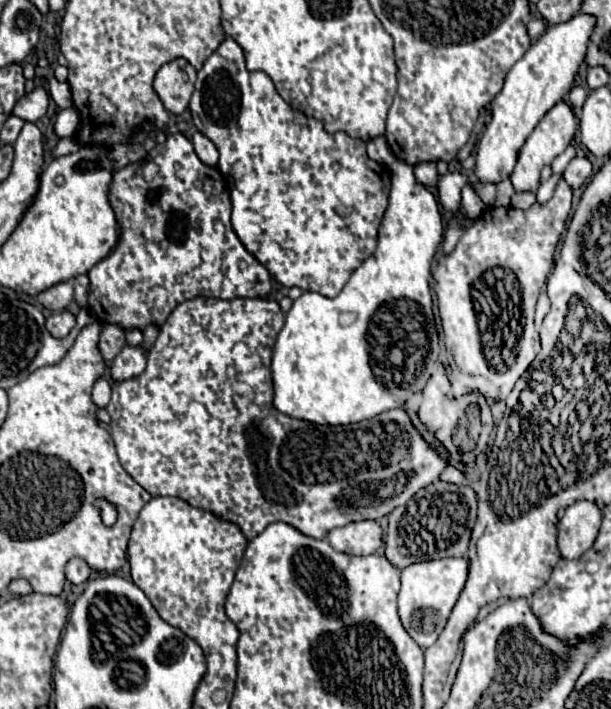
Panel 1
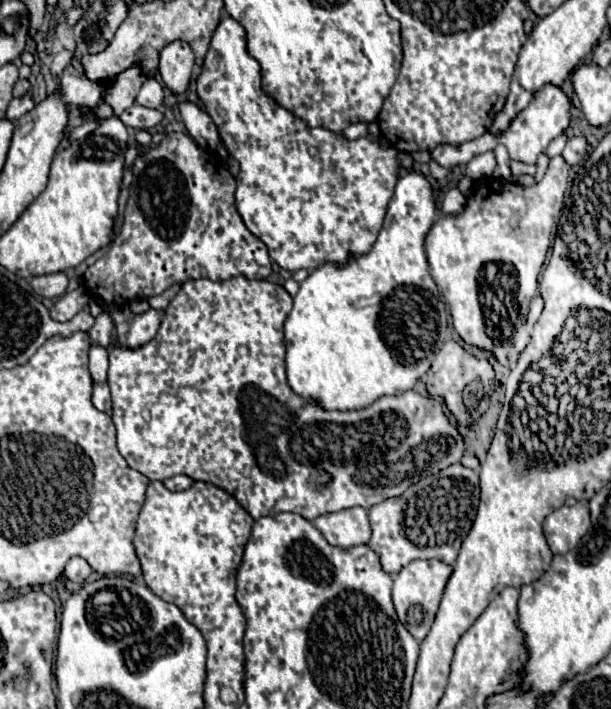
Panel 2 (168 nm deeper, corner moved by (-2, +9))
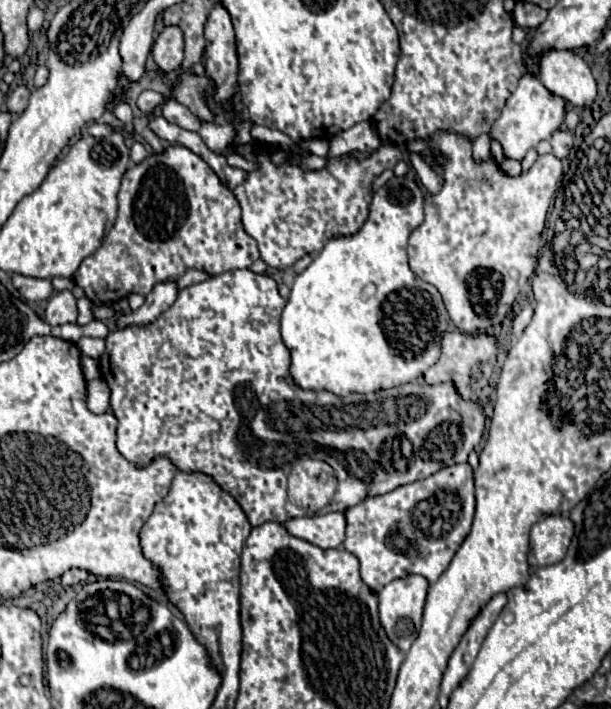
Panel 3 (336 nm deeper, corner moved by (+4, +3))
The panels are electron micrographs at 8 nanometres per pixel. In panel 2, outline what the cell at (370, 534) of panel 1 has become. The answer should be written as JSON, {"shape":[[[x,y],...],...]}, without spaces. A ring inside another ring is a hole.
{"shape":[[[360,506],[322,514],[322,516],[314,518],[312,524],[322,532],[322,536],[332,546],[350,548],[350,546],[358,546],[358,544],[368,544],[368,538],[370,538],[368,512]]]}

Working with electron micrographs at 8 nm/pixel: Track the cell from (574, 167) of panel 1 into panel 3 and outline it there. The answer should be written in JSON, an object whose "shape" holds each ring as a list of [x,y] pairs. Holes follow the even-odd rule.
{"shape":[[[556,130],[556,132],[552,134],[550,142],[552,142],[554,154],[562,160],[562,158],[566,158],[566,156],[568,156],[570,148],[574,146],[574,136],[572,136],[572,132],[566,132],[566,130]]]}

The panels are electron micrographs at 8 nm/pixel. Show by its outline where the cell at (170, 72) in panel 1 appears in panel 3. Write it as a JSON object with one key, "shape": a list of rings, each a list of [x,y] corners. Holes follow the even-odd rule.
{"shape":[[[170,26],[160,32],[158,40],[152,46],[152,58],[162,72],[174,72],[182,66],[184,40],[182,40],[180,28]]]}

